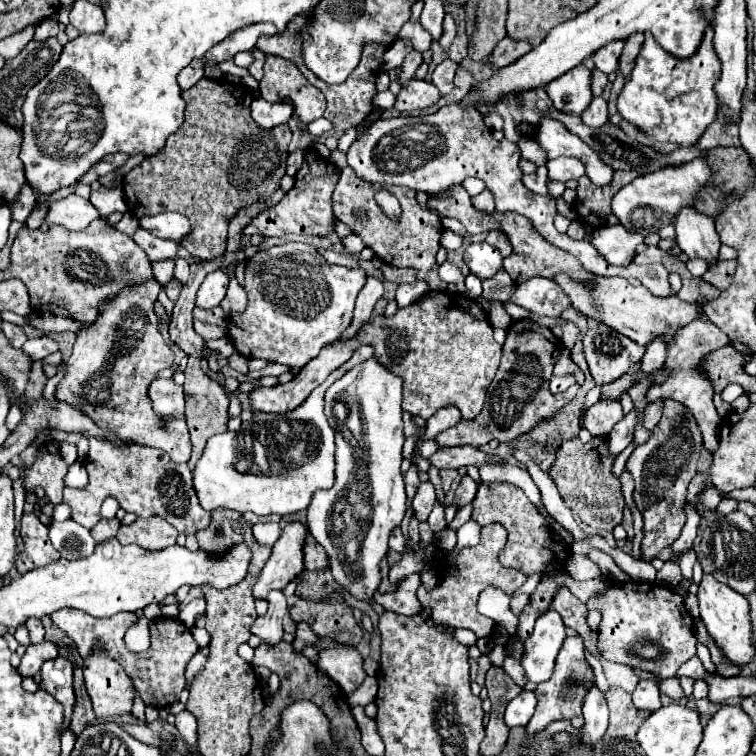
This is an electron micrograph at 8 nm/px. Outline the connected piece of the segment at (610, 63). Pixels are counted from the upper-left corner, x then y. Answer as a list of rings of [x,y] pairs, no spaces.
[[[621,40],[609,42],[607,46],[599,48],[599,50],[591,56],[593,62],[595,62],[595,68],[601,70],[601,72],[605,72],[605,74],[617,72],[617,62],[619,62],[621,50],[623,50],[623,42],[621,42]]]

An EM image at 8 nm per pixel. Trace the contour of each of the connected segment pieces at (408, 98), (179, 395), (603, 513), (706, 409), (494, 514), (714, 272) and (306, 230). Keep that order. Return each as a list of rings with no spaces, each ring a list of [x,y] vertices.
[[[411,80],[397,94],[395,108],[399,112],[423,110],[423,108],[429,108],[429,106],[437,104],[439,98],[441,98],[441,94],[439,94],[439,90],[433,82],[429,82],[429,80]]]
[[[157,378],[155,382],[151,382],[147,396],[151,398],[153,410],[157,414],[173,414],[177,418],[183,418],[185,394],[183,394],[183,386],[177,386],[173,378],[169,380]]]
[[[607,436],[591,438],[587,444],[579,438],[569,438],[557,446],[555,462],[549,468],[549,476],[553,478],[565,506],[585,524],[599,530],[613,530],[623,518],[625,498],[621,492],[621,482],[613,474],[613,462],[615,458],[607,454]]]
[[[699,312],[699,318],[695,318],[695,322],[689,322],[687,326],[683,326],[683,330],[679,330],[679,334],[675,334],[675,338],[671,338],[671,346],[667,346],[667,360],[661,366],[663,370],[667,370],[667,378],[659,386],[651,386],[645,394],[647,404],[657,402],[657,400],[667,400],[667,398],[673,398],[673,400],[685,404],[693,412],[693,416],[695,416],[695,420],[703,432],[705,450],[711,454],[719,446],[719,422],[721,422],[721,418],[713,406],[713,394],[715,394],[713,386],[711,386],[711,382],[707,382],[707,378],[703,378],[703,370],[699,370],[699,362],[703,362],[703,358],[709,352],[715,352],[727,344],[729,344],[727,334],[721,332],[707,318],[705,312]]]
[[[481,482],[479,484],[479,492],[473,500],[473,520],[479,522],[479,526],[487,526],[487,524],[493,524],[493,522],[499,522],[505,526],[507,530],[508,540],[505,548],[499,554],[499,562],[505,567],[514,568],[525,572],[525,576],[533,576],[533,574],[549,574],[553,572],[555,568],[563,568],[565,570],[565,564],[569,560],[569,550],[565,544],[561,544],[555,534],[549,530],[545,518],[539,514],[539,510],[533,506],[533,502],[525,496],[525,492],[515,486],[515,484],[509,484],[509,482]]]
[[[721,260],[717,266],[709,268],[703,274],[703,280],[709,280],[709,284],[717,286],[719,290],[727,290],[727,286],[731,286],[731,278],[735,274],[735,260]]]
[[[309,150],[301,170],[295,176],[295,186],[291,188],[291,192],[287,192],[279,204],[259,214],[259,218],[253,218],[243,232],[245,234],[265,234],[265,236],[285,236],[285,234],[325,236],[327,232],[333,230],[331,194],[337,184],[337,178],[339,178],[339,170],[331,162],[319,158],[315,150]]]

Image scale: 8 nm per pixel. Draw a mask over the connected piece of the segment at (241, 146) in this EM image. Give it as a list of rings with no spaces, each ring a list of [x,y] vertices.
[[[201,78],[193,88],[185,90],[183,92],[183,100],[187,102],[187,108],[185,108],[185,122],[181,124],[181,128],[171,134],[165,142],[165,148],[157,154],[157,156],[151,156],[151,158],[145,158],[139,166],[135,166],[131,172],[125,174],[123,178],[123,192],[125,192],[125,198],[127,198],[127,204],[129,204],[129,212],[133,216],[155,216],[155,214],[161,214],[161,212],[179,212],[183,216],[189,218],[191,222],[191,234],[183,240],[183,248],[189,250],[189,254],[193,258],[217,258],[225,252],[225,242],[227,242],[227,222],[231,220],[231,216],[243,208],[243,206],[251,206],[255,202],[263,202],[263,200],[269,200],[275,190],[279,188],[279,182],[281,178],[285,176],[285,160],[287,160],[287,146],[289,146],[289,140],[291,140],[291,130],[287,124],[281,124],[273,130],[261,130],[253,120],[251,120],[251,114],[249,114],[249,106],[253,102],[253,92],[245,86],[245,84],[231,84],[227,80],[213,80],[213,78]]]

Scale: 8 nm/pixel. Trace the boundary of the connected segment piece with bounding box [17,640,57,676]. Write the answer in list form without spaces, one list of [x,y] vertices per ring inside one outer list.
[[[45,640],[41,644],[29,644],[17,670],[21,672],[21,676],[35,676],[41,670],[41,664],[55,656],[57,656],[57,646],[53,642]]]

